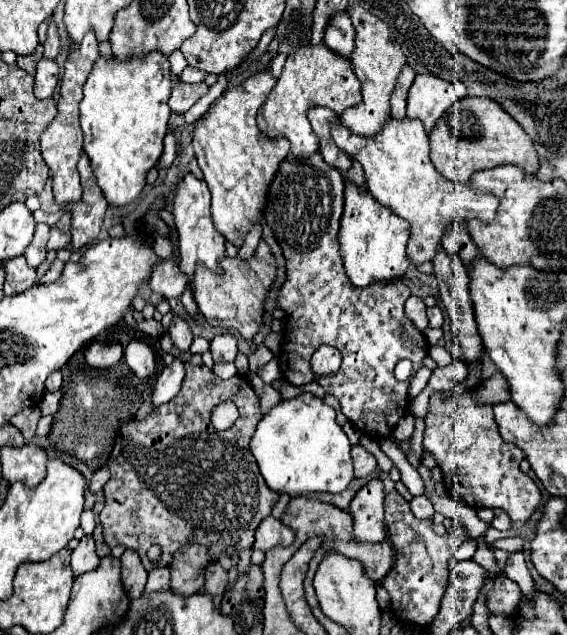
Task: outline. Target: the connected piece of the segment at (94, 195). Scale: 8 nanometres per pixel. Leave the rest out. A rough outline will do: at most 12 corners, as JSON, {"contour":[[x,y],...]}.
{"contour":[[80,155],[82,199],[72,203],[72,247],[96,241],[108,203]]}

